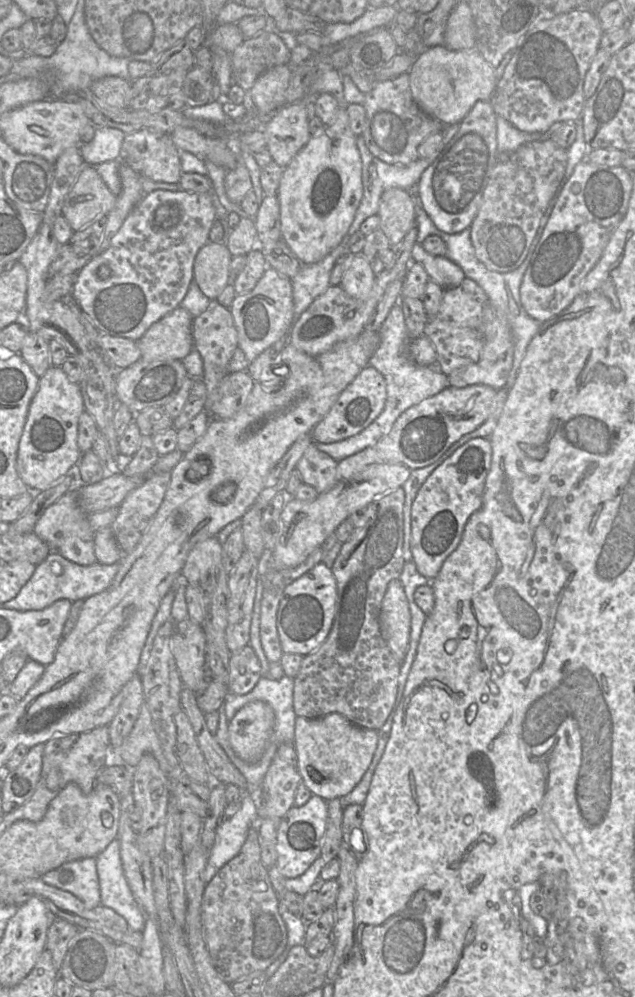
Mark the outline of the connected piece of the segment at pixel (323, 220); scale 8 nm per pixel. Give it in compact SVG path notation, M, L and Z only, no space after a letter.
M326 70L320 72L313 80L308 96L329 93L339 102L339 109L332 123L325 125L319 135L311 137L284 168L275 194L280 206L281 238L303 265L320 261L340 244L348 233L363 196L362 161L357 147L357 137L349 125L342 78L341 72Z

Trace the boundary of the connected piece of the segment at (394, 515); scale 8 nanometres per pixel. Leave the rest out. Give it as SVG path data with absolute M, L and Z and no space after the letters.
M402 488L390 491L371 502L366 508L373 510L373 518L371 518L365 526L357 526L351 537L342 544L340 552L331 566L332 573L336 580L337 586L337 603L336 613L333 621L331 631L325 642L314 652L303 657L300 670L294 677L294 692L293 692L293 706L297 716L317 718L331 713L338 713L349 719L352 723L368 729L382 729L383 726L388 726L393 715L397 697L398 685L400 675L400 663L394 658L390 648L382 636L380 628L380 611L383 597L387 590L388 584L395 579L398 579L402 573L403 567L406 563L403 557L403 543L404 543L404 502L405 492Z

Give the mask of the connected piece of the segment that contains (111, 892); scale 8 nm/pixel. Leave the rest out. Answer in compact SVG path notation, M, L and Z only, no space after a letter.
M118 839L95 857L100 890L100 905L122 916L129 926L142 932L146 914L136 901L125 877Z

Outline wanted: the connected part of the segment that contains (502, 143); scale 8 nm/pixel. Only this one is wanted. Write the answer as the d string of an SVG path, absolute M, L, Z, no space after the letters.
M497 117L497 142L499 158L508 157L515 152L521 145L529 141L539 141L549 139L552 131L546 132L525 132L519 130L506 119Z

